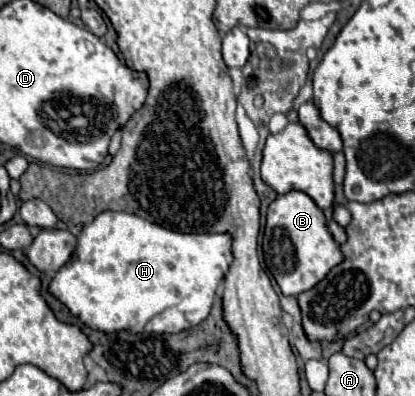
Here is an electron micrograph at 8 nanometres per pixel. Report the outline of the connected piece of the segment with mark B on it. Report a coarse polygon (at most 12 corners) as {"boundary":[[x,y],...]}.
{"boundary":[[299,190],[271,202],[265,266],[283,296],[343,260],[323,210]]}

